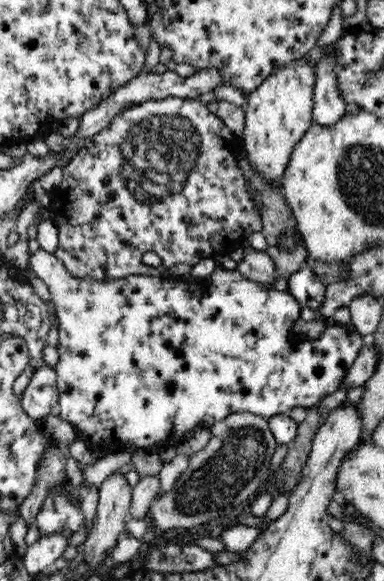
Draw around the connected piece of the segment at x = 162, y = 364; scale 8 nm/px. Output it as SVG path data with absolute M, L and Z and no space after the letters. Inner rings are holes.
M39 249L35 253L28 250L28 254L28 264L48 286L51 302L55 304L57 320L59 321L59 343L56 346L59 362L54 368L59 392L56 413L75 427L77 438L84 441L89 448L96 448L100 444L114 445L115 443L127 444L133 449L145 451L147 448L153 448L153 446L177 447L181 444L183 438L192 432L193 428L197 428L197 426L201 428L205 428L205 426L212 427L216 422L236 412L250 412L268 418L287 413L295 406L311 409L316 404L318 405L328 394L339 389L339 385L344 382L347 372L351 369L357 356L368 341L359 335L355 331L355 327L350 324L336 324L331 328L327 328L320 338L315 338L315 340L307 338L305 342L299 342L298 345L290 343L288 334L294 322L301 319L300 312L302 309L293 295L288 290L268 290L268 287L245 278L238 270L226 269L220 264L217 264L215 270L205 282L195 280L191 274L186 279L175 276L175 274L168 271L163 276L130 274L126 277L95 281L71 275L65 269L63 261L60 261L50 252Z

